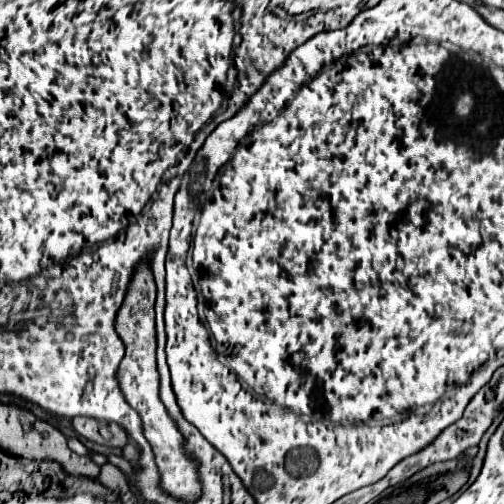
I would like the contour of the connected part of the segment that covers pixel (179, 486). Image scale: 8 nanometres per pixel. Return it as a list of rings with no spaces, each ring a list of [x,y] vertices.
[[[139,265],[135,271],[135,277],[131,281],[131,287],[127,291],[127,297],[117,313],[117,333],[121,337],[121,341],[125,343],[125,357],[119,365],[117,371],[117,379],[121,385],[121,391],[127,399],[127,403],[141,415],[143,419],[143,431],[147,441],[153,447],[155,459],[157,459],[157,467],[161,471],[161,483],[163,489],[179,499],[191,501],[199,495],[199,483],[197,483],[197,471],[195,471],[195,463],[185,455],[183,447],[183,437],[177,429],[177,425],[173,423],[173,419],[167,415],[165,405],[159,399],[159,373],[157,373],[157,365],[155,365],[155,311],[153,311],[153,303],[155,303],[155,281],[151,271],[147,269],[147,265]]]

